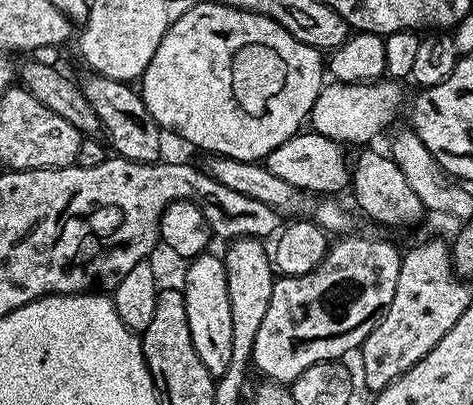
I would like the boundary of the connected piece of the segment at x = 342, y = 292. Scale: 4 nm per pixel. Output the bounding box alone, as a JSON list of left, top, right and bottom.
[252,234,403,386]

